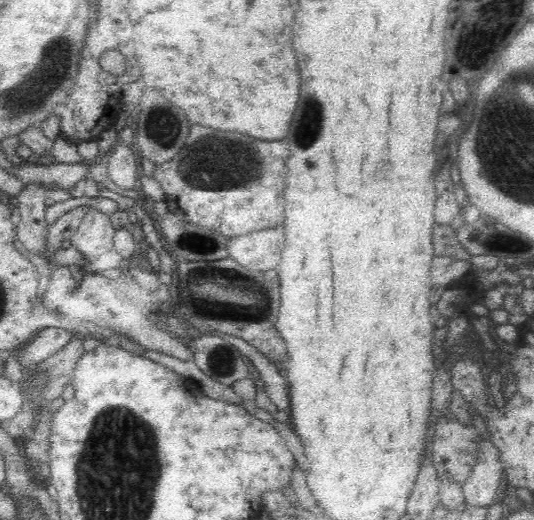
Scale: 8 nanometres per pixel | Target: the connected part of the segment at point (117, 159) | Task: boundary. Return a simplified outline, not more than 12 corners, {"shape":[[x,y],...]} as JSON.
{"shape":[[114,146],[103,165],[108,182],[139,189],[134,150]]}

